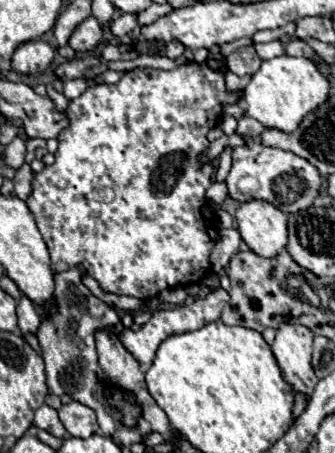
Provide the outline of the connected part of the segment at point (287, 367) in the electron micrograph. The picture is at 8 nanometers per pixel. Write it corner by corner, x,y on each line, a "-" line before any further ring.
280,323
272,353
284,373
284,379
292,383
296,393
312,395
316,387
316,375
312,371
312,331
308,327
296,327
292,323

